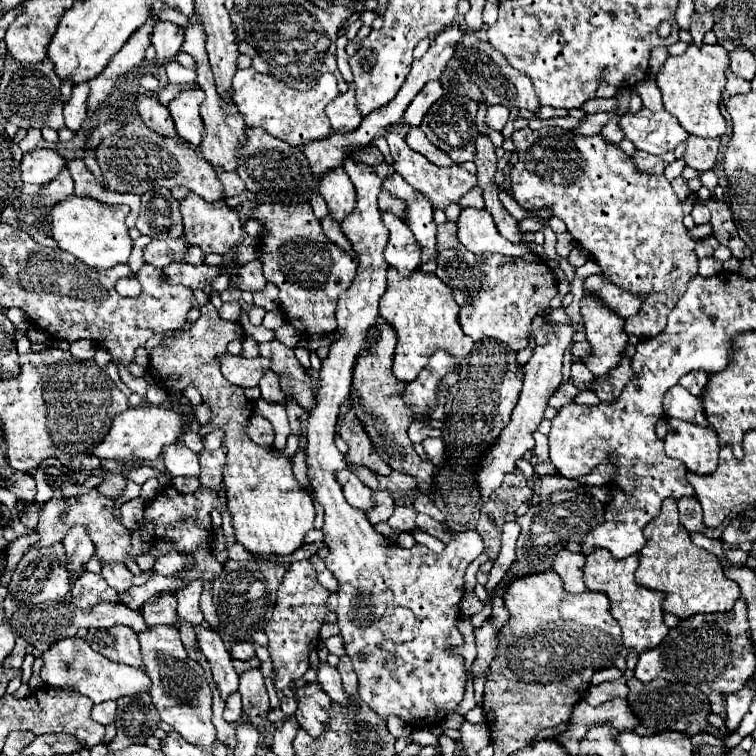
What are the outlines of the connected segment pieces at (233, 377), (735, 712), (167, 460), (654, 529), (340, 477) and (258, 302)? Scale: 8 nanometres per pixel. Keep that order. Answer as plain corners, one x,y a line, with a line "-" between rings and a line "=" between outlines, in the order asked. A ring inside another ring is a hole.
226,352
226,354
218,354
216,360
220,364
224,378
240,388
258,386
258,380
268,370
268,358
260,358
260,356
248,360
248,358
234,356
234,354
=
744,686
744,690
732,694
726,698
726,730
734,732
740,724
740,720
744,718
744,714
748,712
748,706
752,704
752,690
748,690
748,686
=
176,440
172,446
166,446
162,450
166,470
172,476
200,476
200,464
198,454
188,450
182,440
=
664,500
660,514
650,520
644,528
648,544
640,552
640,566
636,570
636,584
660,590
666,594
662,610
676,614
686,620
694,614
708,612
730,612
734,602
740,598
740,588
736,582
724,576
720,560
704,548
692,546
688,532
678,520
678,506
674,500
=
348,468
338,470
336,480
342,486
342,492
344,492
346,500
354,508
360,508
364,512
372,508
372,490
360,478
356,478
356,474
352,470
348,470
=
266,284
264,290
254,294
254,306
260,306
264,310
276,310
278,308
278,290
272,284

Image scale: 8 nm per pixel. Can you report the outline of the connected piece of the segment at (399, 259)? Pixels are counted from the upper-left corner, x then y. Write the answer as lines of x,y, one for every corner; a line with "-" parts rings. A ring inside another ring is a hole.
382,214
382,220
390,230
390,240
384,248
384,260
390,268
396,268
398,274
406,278
418,268
420,246
410,228
400,222
400,218
392,218
392,214

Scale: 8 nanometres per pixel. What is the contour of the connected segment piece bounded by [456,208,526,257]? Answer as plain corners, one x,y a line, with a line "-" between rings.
462,208
456,226
458,226
458,234
456,234
458,240
472,254
498,252
506,256
520,257
522,250
526,250
524,246
512,244
500,236
486,208

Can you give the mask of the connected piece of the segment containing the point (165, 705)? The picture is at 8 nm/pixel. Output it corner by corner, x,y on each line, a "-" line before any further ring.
154,626
154,628
148,628
148,630
140,632
138,640
140,640
140,650
142,650
142,660
144,660
146,674
152,678
154,706
160,714
160,720
170,724
178,734
182,734
194,746
200,746
204,750
212,750
212,742
216,740
216,728
210,720
212,718
212,690
210,690
210,684
206,680
206,674
204,674
202,666
188,658
186,648
180,642
178,630
170,628
170,626

